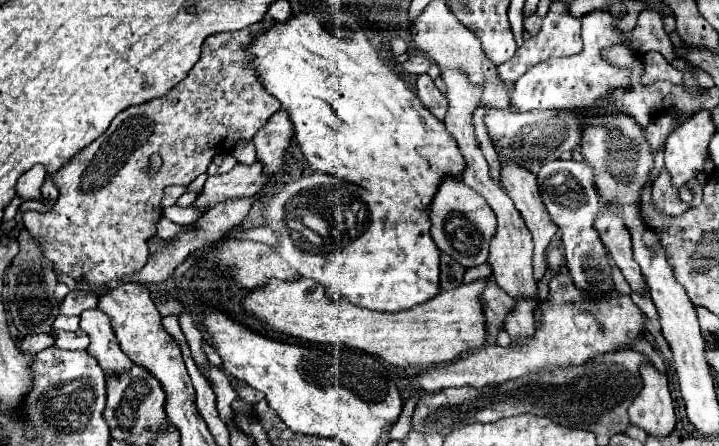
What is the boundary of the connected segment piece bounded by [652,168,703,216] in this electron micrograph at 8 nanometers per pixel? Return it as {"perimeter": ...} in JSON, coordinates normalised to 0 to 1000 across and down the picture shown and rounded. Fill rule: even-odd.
{"perimeter":[[[921,377],[918,395],[907,408],[907,453],[915,466],[917,475],[932,484],[943,484],[950,480],[960,466],[974,457],[978,444],[978,417],[969,404],[969,422],[967,424],[967,444],[962,453],[951,453],[944,439],[942,426],[932,408],[929,386]]]}

